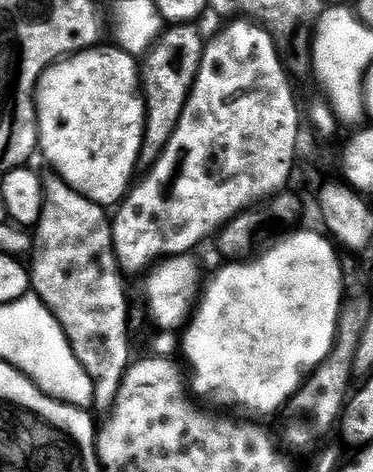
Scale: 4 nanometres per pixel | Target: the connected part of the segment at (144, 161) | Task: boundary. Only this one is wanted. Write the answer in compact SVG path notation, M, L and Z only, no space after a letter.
M178 24L169 27L143 57L144 137L140 147L140 157L136 163L137 169L153 168L158 158L162 158L166 146L170 146L170 138L174 138L174 130L178 130L182 110L186 110L186 102L196 85L198 70L204 57L205 43L205 37L200 37L196 26Z

